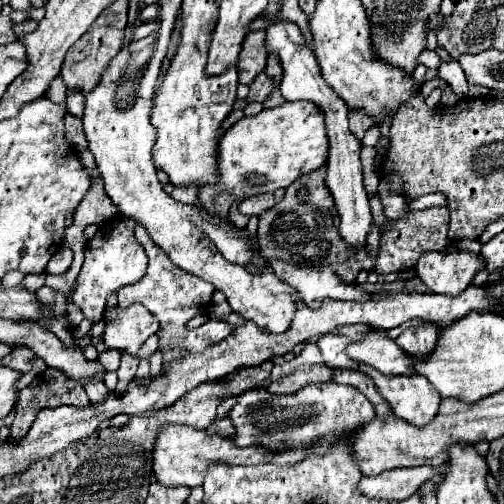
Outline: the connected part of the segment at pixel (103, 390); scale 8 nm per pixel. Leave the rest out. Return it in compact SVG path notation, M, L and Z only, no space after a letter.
M92 380L90 384L86 384L86 386L84 386L84 390L88 392L88 396L90 396L90 402L104 400L104 398L106 398L106 394L110 392L110 390L104 386L104 382L102 382L102 380Z

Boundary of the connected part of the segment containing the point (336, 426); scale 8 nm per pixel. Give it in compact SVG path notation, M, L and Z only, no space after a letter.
M312 384L290 396L268 394L268 398L238 398L230 408L228 418L236 426L236 444L260 444L266 448L282 450L286 444L318 444L332 430L350 434L358 424L376 416L370 400L352 386L344 384Z

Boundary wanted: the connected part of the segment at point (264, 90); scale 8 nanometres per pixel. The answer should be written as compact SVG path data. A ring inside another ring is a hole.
M264 72L250 84L250 94L248 102L264 102L274 90L274 80L268 78Z

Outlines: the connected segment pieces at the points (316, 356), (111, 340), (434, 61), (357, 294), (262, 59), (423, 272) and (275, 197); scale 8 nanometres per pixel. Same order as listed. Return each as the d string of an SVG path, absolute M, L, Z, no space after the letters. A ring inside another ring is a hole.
M316 342L308 344L308 346L302 350L302 354L300 354L298 358L302 360L302 364L314 364L314 362L322 362L322 356L320 356L320 350L318 350Z
M116 306L114 310L104 314L104 322L106 322L104 342L108 348L116 348L116 350L124 350L128 354L134 354L134 350L140 348L134 344L134 338L146 340L146 332L148 332L148 336L154 332L154 328L138 332L138 324L136 324L134 316L136 316L136 306L128 306L128 308ZM142 332L144 332L144 336L138 336Z
M424 50L424 54L418 56L418 64L424 64L426 68L432 68L432 70L436 70L440 66L440 62L442 62L440 56L432 50Z
M270 260L268 264L280 280L288 282L302 294L304 304L310 308L320 308L326 298L354 302L366 302L370 298L370 292L366 292L358 284L344 284L332 268L306 270L298 264L286 264L282 260Z
M250 32L244 40L242 54L238 60L238 74L240 74L240 84L250 84L264 68L266 68L266 32Z
M424 252L416 272L418 278L434 292L458 296L472 284L474 276L486 266L482 256L474 252Z
M284 190L250 196L238 206L238 210L240 210L240 214L246 214L246 216L260 216L264 210L276 206L282 200L282 196L284 196Z

